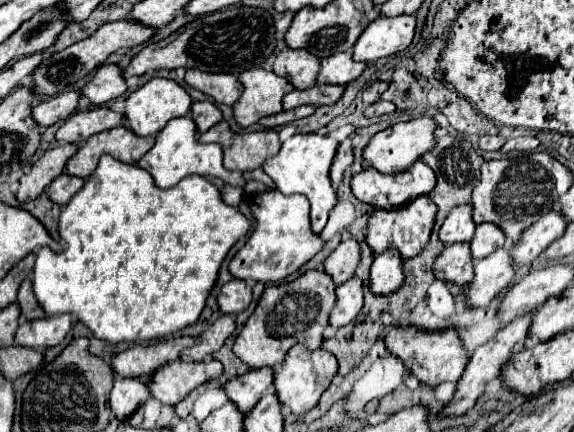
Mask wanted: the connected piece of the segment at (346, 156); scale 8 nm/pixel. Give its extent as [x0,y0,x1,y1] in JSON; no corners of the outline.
[330,139,354,185]

